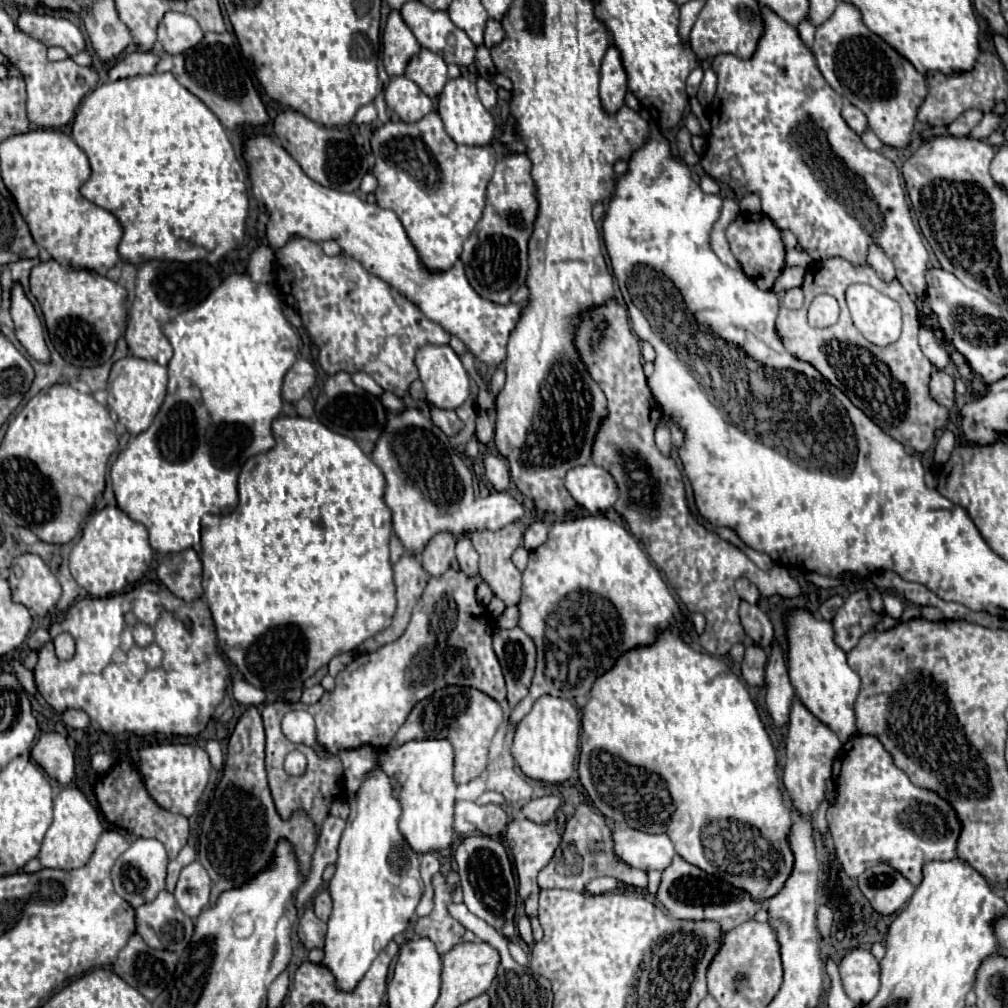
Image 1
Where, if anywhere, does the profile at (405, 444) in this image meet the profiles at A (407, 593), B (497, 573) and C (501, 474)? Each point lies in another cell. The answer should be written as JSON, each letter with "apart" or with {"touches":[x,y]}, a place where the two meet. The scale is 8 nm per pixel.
{"A":{"touches":[412,554]},"B":{"touches":[495,530]},"C":{"touches":[499,491]}}

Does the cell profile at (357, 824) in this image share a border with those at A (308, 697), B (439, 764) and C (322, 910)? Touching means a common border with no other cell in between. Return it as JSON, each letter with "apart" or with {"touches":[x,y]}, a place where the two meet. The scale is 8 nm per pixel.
{"A":"apart","B":{"touches":[400,810]},"C":{"touches":[331,900]}}

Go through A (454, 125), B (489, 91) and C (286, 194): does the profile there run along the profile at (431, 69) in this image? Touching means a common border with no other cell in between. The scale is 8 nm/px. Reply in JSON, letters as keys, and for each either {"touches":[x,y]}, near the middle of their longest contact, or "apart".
{"A":{"touches":[442,90]},"B":"apart","C":"apart"}

